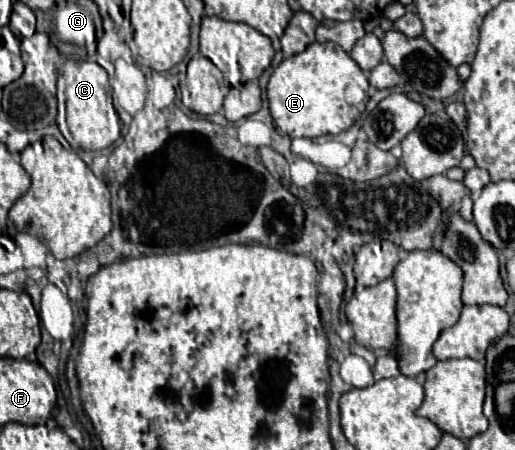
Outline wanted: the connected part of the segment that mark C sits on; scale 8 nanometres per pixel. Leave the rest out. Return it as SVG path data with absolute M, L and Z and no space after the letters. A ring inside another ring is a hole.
M77 62L71 72L57 81L57 126L69 144L83 150L103 150L121 136L121 120L111 104L107 72L97 62Z

